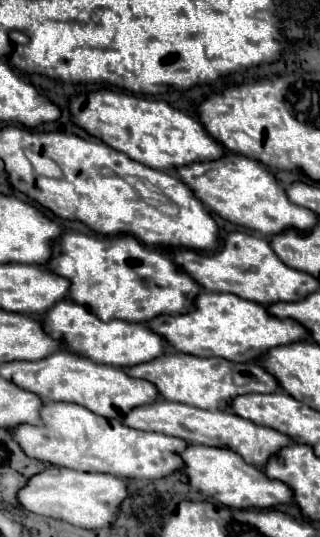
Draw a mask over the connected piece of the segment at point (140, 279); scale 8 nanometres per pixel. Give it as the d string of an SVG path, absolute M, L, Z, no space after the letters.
M64 232L60 246L56 246L56 258L46 268L64 274L64 278L72 278L72 294L68 298L90 308L104 322L148 322L158 314L182 314L192 308L192 300L200 292L200 286L188 274L180 272L168 256L126 234L90 236Z

